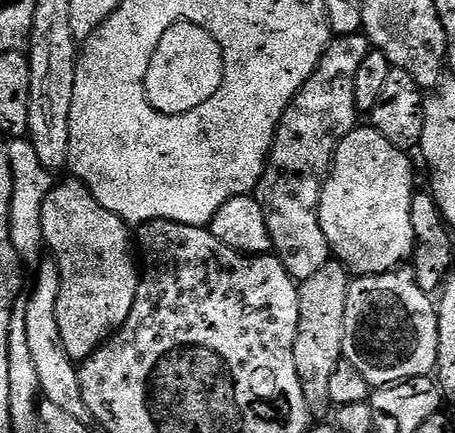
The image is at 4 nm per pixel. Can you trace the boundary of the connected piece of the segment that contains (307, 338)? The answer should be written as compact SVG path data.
M330 262L329 266L319 269L311 277L307 277L299 287L299 329L295 337L295 369L299 373L299 381L305 390L305 397L310 404L317 405L320 399L327 396L327 385L331 385L331 373L343 361L343 317L347 313L347 293L351 275L340 262Z

